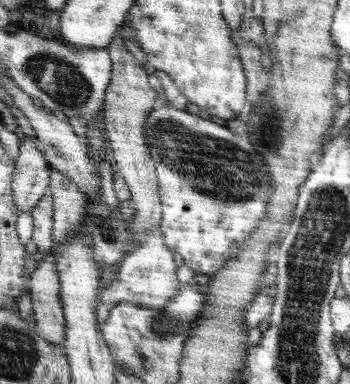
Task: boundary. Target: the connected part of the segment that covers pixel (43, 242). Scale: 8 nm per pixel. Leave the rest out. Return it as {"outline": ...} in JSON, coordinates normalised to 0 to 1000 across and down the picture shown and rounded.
{"outline":[[[140,497],[91,542],[89,555],[97,578],[89,630],[109,656],[131,661],[151,646],[151,513]]]}

